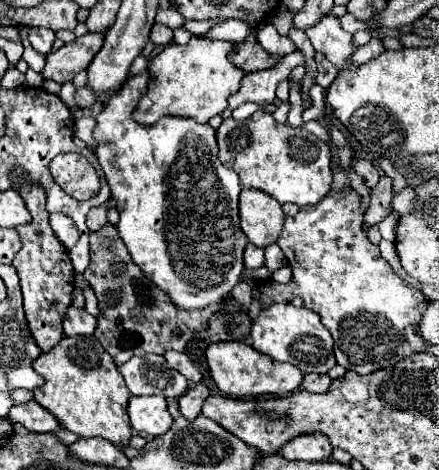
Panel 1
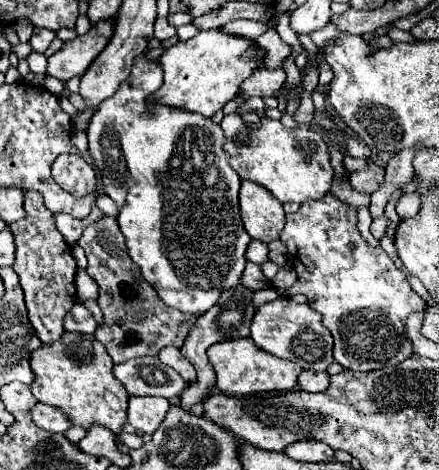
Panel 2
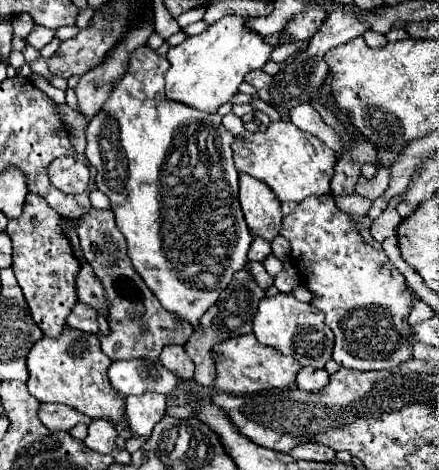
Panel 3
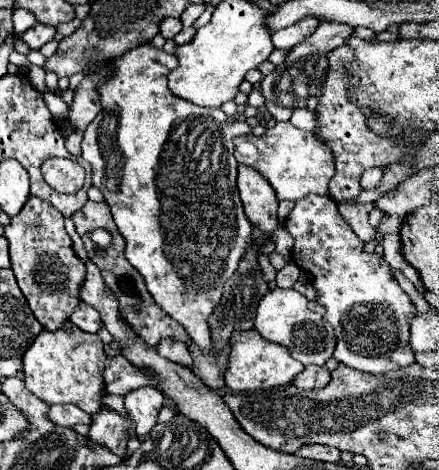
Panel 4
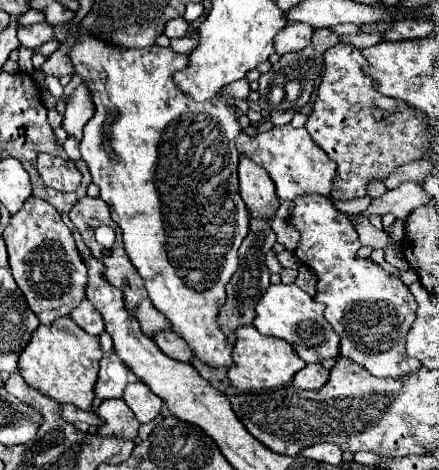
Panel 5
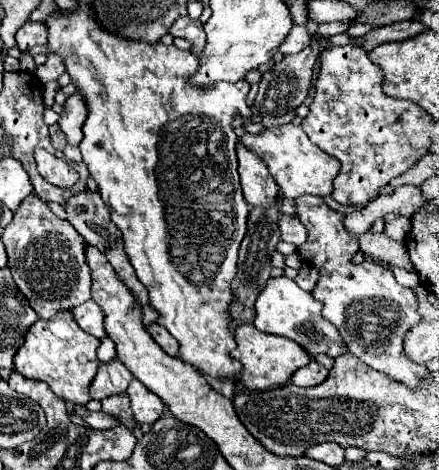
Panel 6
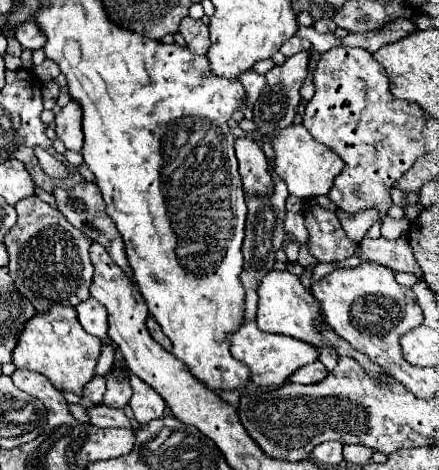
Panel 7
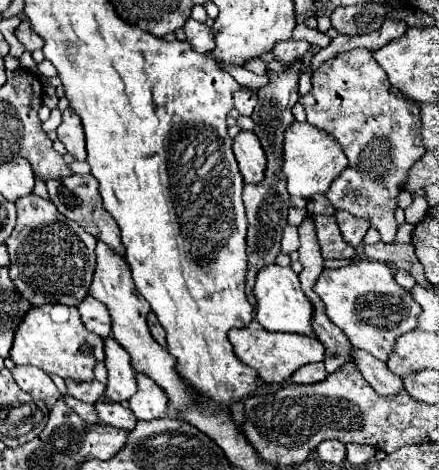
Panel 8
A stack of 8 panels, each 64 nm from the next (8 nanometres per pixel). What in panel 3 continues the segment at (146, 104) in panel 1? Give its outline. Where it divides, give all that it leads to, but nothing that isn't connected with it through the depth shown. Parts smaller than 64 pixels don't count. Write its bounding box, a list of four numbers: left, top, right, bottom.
[166,16,272,114]

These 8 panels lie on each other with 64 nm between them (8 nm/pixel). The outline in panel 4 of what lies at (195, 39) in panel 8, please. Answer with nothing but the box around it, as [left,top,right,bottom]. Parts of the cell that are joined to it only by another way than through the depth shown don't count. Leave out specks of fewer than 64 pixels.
[160,18,182,38]

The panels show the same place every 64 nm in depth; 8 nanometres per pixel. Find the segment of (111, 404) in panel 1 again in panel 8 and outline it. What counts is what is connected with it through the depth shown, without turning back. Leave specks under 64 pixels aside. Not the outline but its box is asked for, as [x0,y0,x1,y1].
[10,304,104,382]

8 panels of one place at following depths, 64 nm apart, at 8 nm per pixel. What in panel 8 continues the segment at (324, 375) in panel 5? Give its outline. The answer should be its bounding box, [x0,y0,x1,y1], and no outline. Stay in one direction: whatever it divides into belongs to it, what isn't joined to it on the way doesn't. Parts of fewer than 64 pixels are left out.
[292,362,326,384]

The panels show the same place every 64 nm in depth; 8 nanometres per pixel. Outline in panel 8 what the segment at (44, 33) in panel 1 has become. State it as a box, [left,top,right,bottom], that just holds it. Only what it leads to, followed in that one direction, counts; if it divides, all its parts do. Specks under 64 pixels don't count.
[16,16,42,52]

